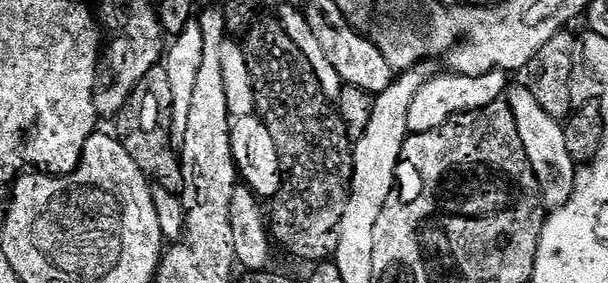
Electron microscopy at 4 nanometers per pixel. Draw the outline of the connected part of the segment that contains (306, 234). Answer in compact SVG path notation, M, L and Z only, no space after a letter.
M266 17L253 24L243 37L243 46L247 70L251 72L251 85L255 85L256 114L267 125L271 141L275 141L284 175L275 199L276 202L285 203L285 207L273 207L270 211L268 208L267 226L276 246L278 243L287 254L306 259L309 265L316 265L337 253L339 233L336 229L341 223L341 214L353 181L353 143L336 106L323 93L307 57L303 57L299 45L291 41L281 19Z

